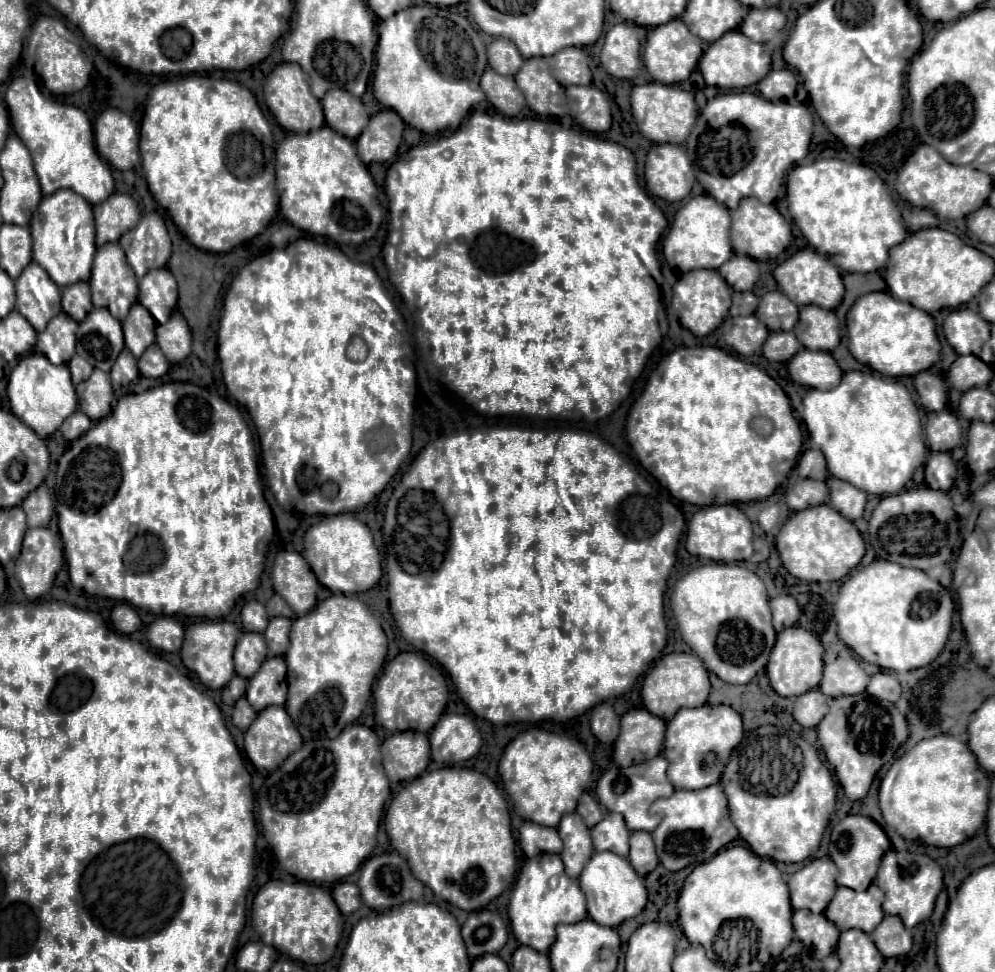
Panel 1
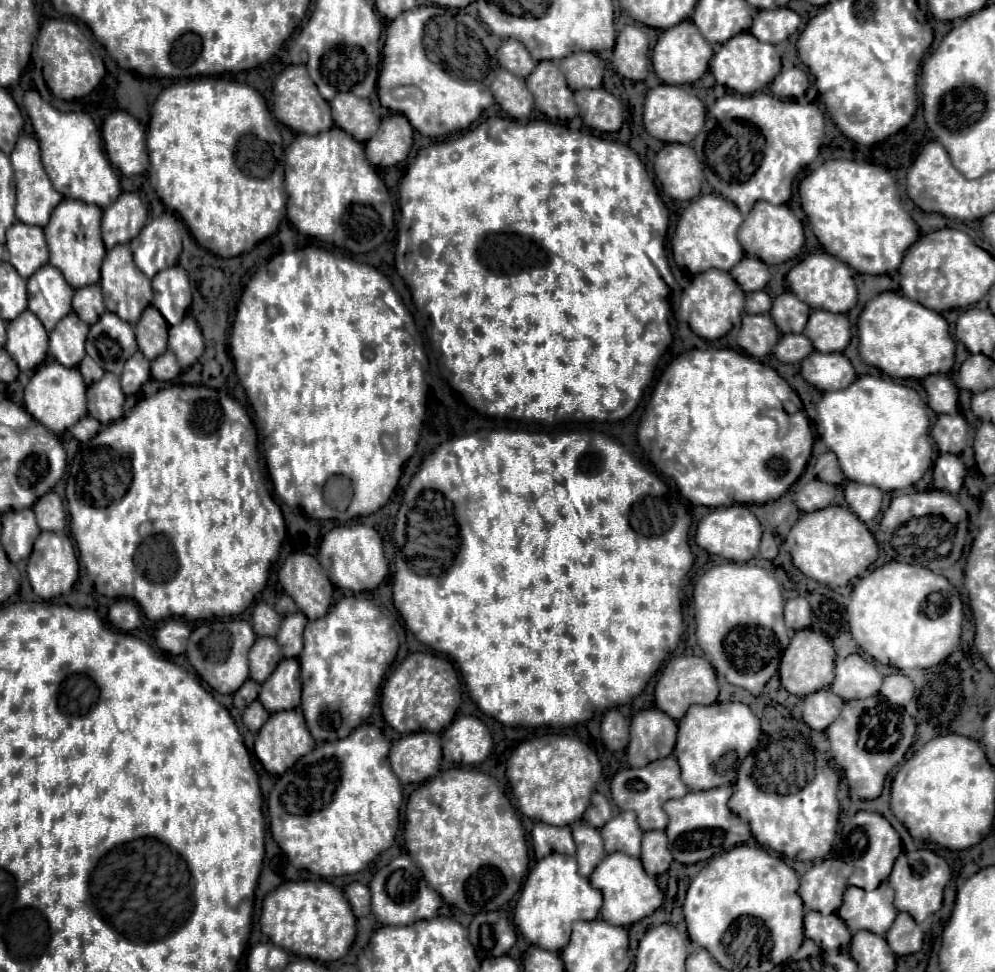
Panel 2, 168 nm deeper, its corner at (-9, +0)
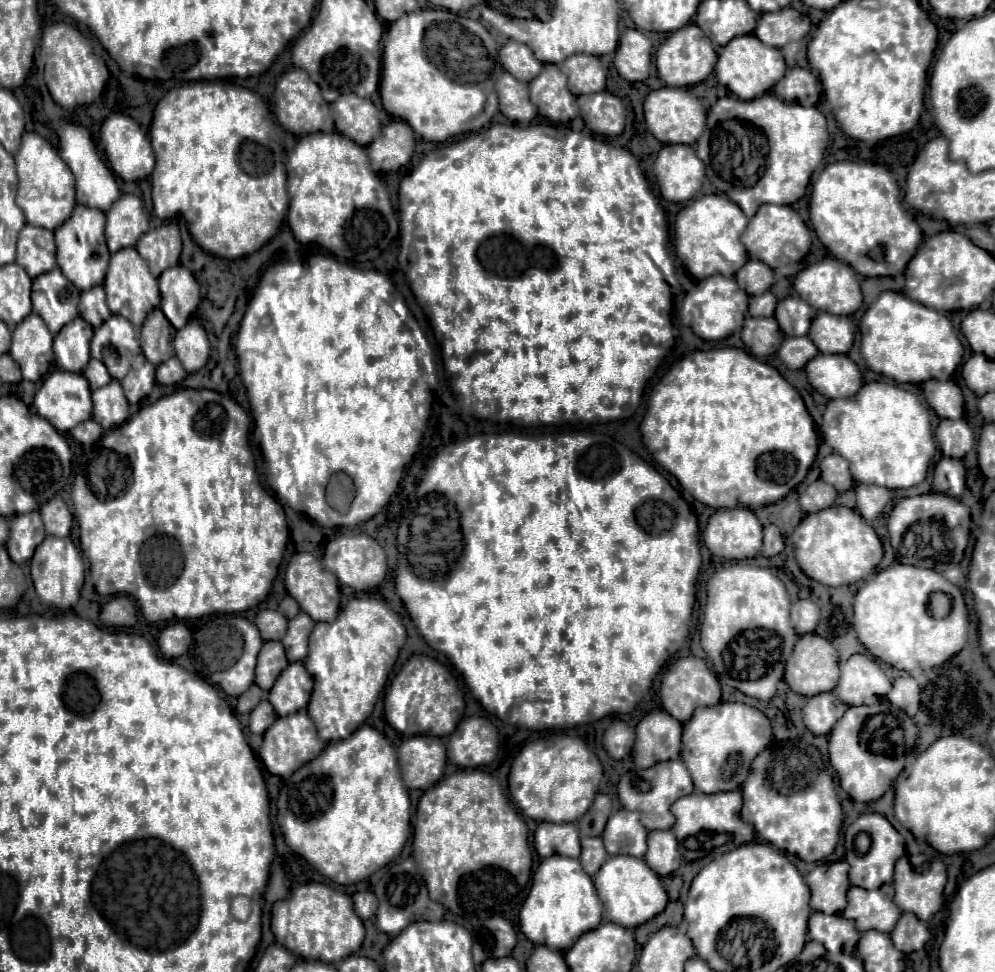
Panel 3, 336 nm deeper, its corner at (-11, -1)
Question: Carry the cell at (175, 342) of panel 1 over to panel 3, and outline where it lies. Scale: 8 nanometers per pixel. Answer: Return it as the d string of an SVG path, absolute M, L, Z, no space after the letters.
M197 318L189 320L181 330L177 330L173 346L187 374L193 374L199 368L203 368L209 358L209 350L211 350L205 328L199 324Z

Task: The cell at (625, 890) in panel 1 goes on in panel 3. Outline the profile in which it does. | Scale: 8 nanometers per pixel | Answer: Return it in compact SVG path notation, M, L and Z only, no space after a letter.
M609 856L607 862L595 874L595 888L605 906L605 920L615 922L625 928L637 928L639 924L651 920L663 912L667 904L667 894L661 886L661 880L643 858L633 856Z

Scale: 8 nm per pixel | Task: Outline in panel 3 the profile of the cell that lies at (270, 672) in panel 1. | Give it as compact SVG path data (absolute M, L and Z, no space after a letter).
M301 662L289 664L281 674L273 688L267 692L267 700L279 716L293 714L307 706L313 690L313 680Z

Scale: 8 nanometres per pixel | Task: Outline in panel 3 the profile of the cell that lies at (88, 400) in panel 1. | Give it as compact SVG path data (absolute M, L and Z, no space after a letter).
M111 380L111 384L93 392L93 420L99 422L105 430L123 424L127 418L129 402L123 394L119 380Z

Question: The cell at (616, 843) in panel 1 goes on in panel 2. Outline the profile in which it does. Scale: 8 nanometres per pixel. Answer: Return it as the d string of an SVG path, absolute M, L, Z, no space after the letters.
M623 811L623 813L615 815L601 829L601 837L605 841L607 853L621 851L631 857L639 857L643 829L637 825L637 817L633 815L633 811Z

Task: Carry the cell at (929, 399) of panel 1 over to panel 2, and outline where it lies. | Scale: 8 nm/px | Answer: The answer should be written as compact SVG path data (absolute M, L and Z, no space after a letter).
M929 375L923 379L929 407L935 413L957 413L957 387L947 375Z

